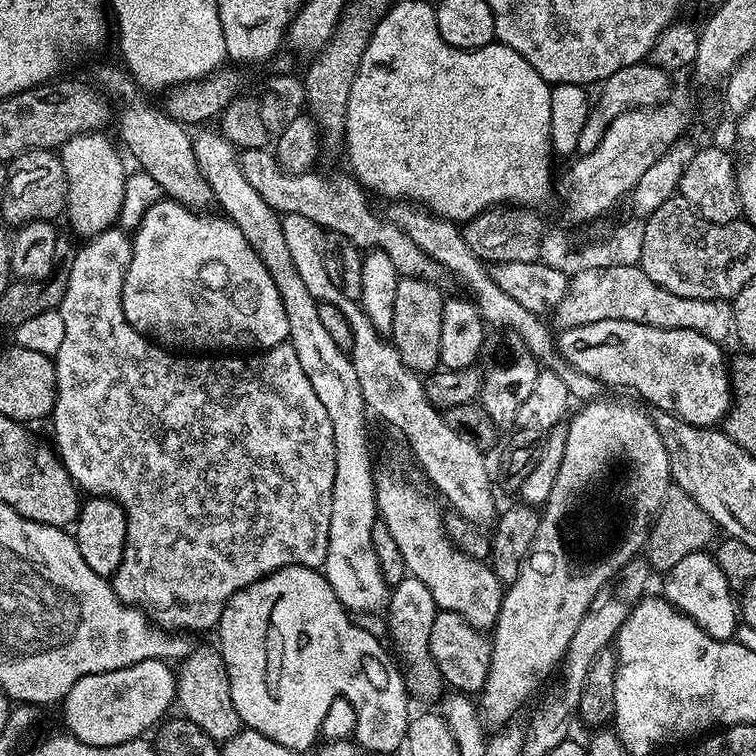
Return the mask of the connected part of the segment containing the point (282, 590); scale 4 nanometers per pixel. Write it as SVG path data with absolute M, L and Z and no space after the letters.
M297 564L274 570L258 582L250 582L250 586L238 590L230 598L218 625L218 647L230 678L230 698L245 729L266 734L293 754L300 754L321 739L320 727L330 704L343 698L352 703L358 714L359 735L372 736L366 744L373 753L392 752L405 743L410 693L401 665L391 651L388 653L380 645L381 637L370 634L359 623L352 624L348 615L345 601L334 594L323 571Z

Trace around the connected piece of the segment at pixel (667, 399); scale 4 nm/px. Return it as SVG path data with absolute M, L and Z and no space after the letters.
M625 320L590 322L586 326L563 329L558 336L558 347L570 366L590 374L590 378L600 381L601 385L633 388L645 400L645 405L653 404L653 409L674 414L699 428L719 425L732 407L732 382L728 360L720 349L723 347L694 330L670 330Z

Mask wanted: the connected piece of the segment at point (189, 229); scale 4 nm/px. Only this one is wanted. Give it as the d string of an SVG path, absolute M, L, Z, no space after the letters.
M167 198L160 199L146 212L134 229L132 257L122 286L122 310L126 314L126 322L130 322L134 330L138 330L143 336L161 346L167 346L172 350L191 350L196 354L224 354L229 350L263 350L285 343L288 340L290 321L286 318L286 306L282 304L282 294L278 292L278 286L270 276L270 270L266 270L262 258L252 249L250 242L246 242L242 230L238 230L233 220L220 214L210 217L204 215L206 214L197 214L193 209L182 206L177 200Z

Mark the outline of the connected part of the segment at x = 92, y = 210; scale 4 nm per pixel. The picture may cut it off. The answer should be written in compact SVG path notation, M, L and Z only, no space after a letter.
M103 131L80 133L70 138L58 149L58 155L68 183L68 206L66 221L83 238L102 234L119 221L122 210L123 192L129 173L124 170L125 157L117 141Z

